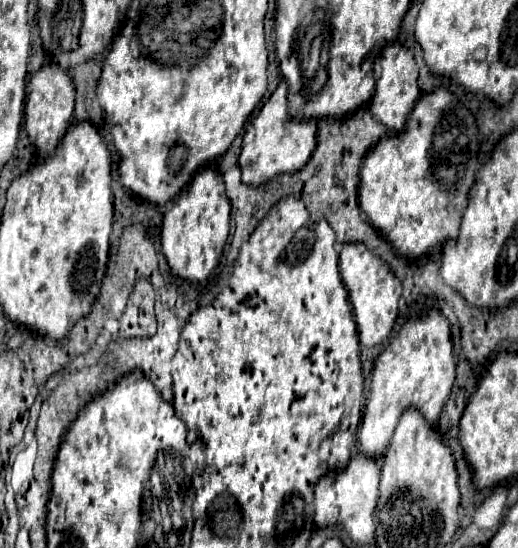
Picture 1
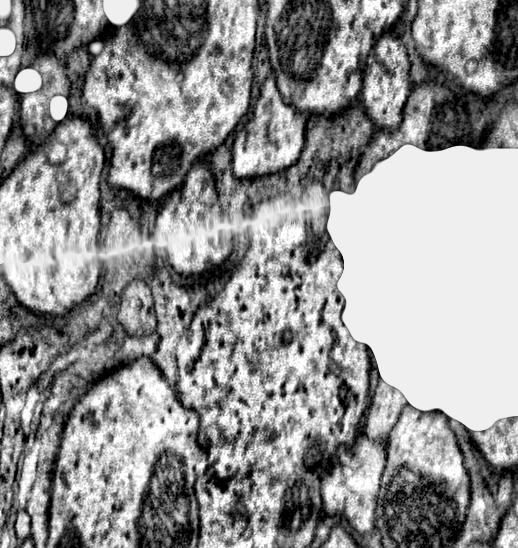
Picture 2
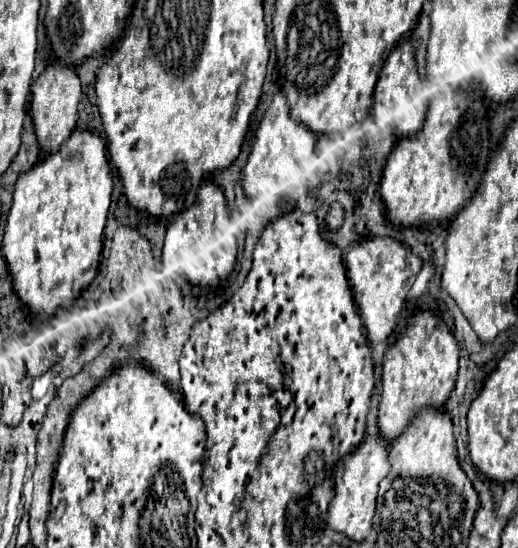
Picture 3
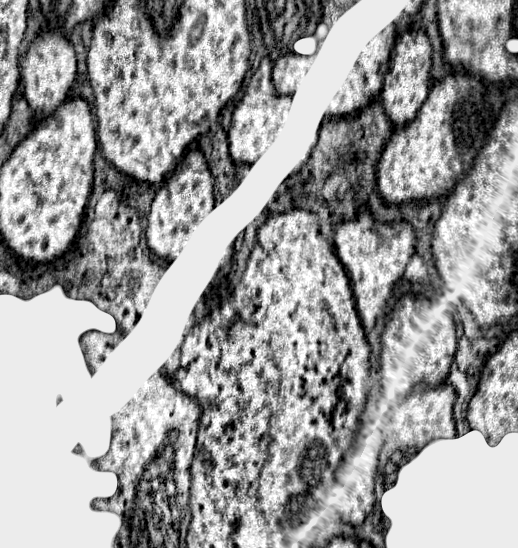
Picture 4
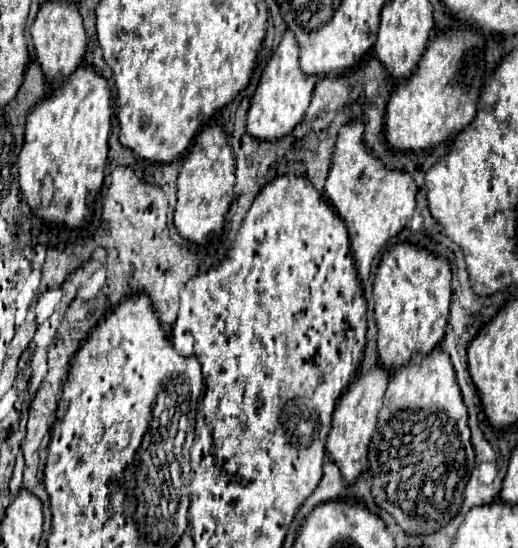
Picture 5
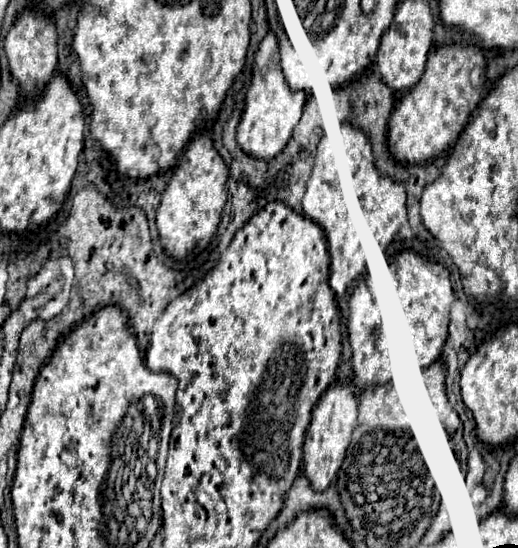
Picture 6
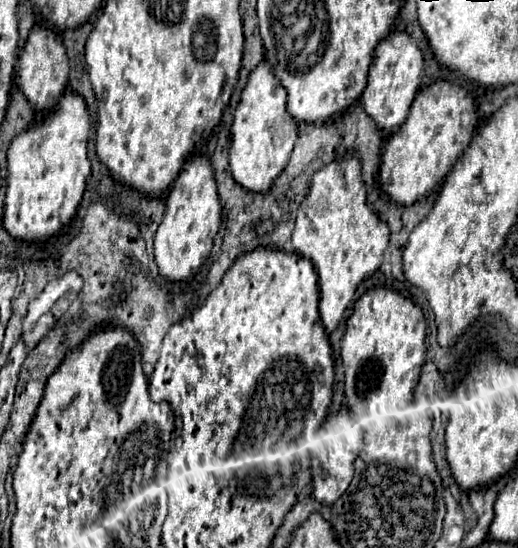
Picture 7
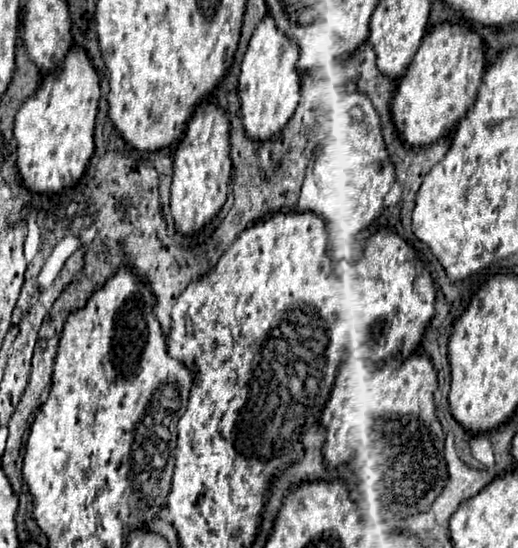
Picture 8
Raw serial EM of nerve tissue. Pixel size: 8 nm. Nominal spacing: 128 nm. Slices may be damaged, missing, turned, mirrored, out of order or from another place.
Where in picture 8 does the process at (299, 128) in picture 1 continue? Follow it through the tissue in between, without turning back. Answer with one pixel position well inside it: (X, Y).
(269, 87)

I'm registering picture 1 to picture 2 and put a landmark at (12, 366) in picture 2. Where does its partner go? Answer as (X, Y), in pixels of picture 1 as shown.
(4, 367)

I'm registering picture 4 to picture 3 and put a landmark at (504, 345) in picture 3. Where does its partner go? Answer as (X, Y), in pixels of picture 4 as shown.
(507, 332)

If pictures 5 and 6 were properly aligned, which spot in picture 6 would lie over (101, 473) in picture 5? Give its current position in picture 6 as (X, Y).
(70, 498)

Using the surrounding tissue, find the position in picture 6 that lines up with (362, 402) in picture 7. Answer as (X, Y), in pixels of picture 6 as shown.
(365, 361)

